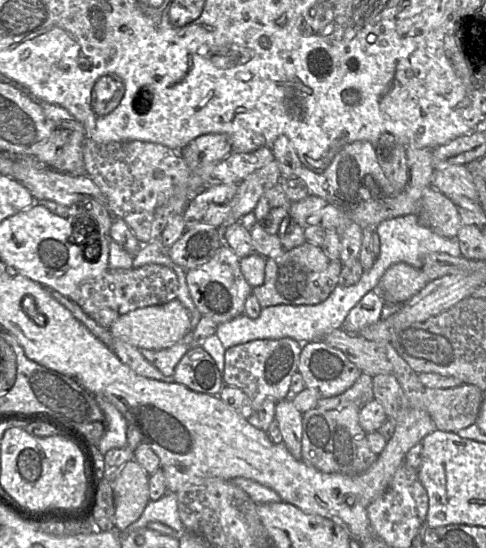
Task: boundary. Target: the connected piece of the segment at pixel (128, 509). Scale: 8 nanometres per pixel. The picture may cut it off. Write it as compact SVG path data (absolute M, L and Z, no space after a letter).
M134 459L127 461L113 482L115 503L115 529L124 531L140 518L151 500L150 475Z

